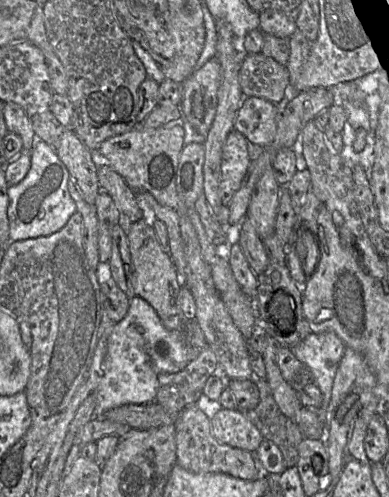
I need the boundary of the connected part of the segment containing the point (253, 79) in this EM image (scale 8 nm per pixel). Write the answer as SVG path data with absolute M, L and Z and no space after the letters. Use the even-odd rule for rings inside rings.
M261 52L245 53L239 81L246 96L256 96L279 103L290 83L290 74L286 65Z

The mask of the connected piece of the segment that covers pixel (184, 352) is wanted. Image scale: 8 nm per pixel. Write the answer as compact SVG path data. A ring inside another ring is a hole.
M132 296L126 316L116 323L108 337L107 349L102 361L102 376L94 390L96 405L94 417L101 417L106 411L126 404L149 404L155 402L159 388L159 373L174 374L183 370L190 362L188 346L184 342L183 330L171 331L165 328L155 310L142 298ZM144 344L147 352L142 350Z

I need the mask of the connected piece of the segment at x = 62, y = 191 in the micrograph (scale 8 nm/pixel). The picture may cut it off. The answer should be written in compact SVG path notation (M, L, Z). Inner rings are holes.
M37 140L30 151L31 165L18 184L9 186L9 239L11 242L49 236L60 230L77 212L76 204L68 191L70 174L59 159L56 150L42 140Z

